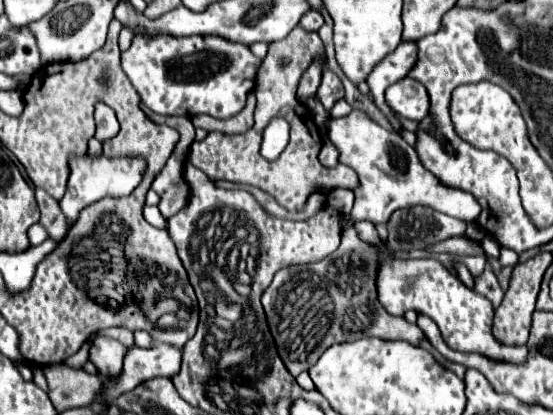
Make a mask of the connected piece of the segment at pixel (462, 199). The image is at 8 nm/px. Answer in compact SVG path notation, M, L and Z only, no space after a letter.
M352 111L350 115L340 119L330 119L328 129L328 139L340 153L338 161L358 173L358 187L354 189L356 201L350 211L352 223L388 223L394 211L414 205L424 205L468 223L474 223L478 219L480 205L476 203L472 193L442 185L438 177L424 169L418 153L398 133L382 129L380 125L370 121L370 117L364 117L364 113L360 111Z

